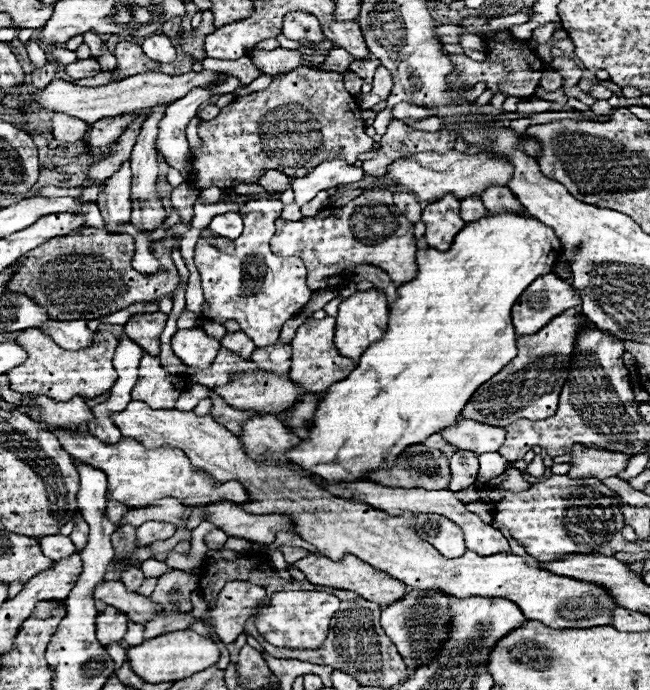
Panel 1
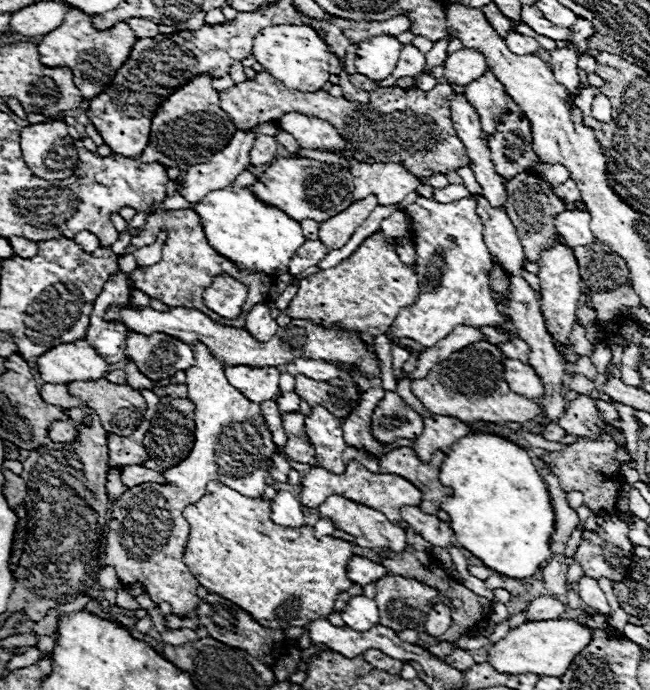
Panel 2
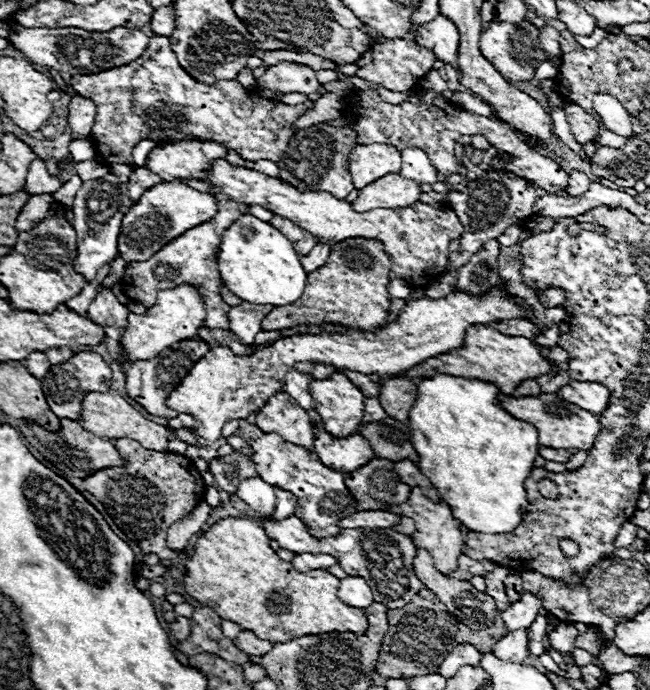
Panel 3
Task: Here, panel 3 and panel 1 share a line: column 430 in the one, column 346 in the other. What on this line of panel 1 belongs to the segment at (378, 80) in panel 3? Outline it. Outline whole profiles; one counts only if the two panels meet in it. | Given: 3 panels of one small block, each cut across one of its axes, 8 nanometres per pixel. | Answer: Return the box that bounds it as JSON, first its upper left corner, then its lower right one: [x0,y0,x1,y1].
[322,48,354,74]

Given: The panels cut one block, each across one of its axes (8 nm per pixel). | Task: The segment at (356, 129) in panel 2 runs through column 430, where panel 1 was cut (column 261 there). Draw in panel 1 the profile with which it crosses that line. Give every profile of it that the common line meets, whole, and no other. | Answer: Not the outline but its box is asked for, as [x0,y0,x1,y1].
[190,68,374,190]

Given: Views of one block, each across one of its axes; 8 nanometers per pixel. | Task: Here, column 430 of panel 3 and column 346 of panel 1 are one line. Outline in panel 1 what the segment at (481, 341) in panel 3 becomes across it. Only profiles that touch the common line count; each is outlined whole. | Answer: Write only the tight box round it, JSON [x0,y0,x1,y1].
[288,316,358,394]

